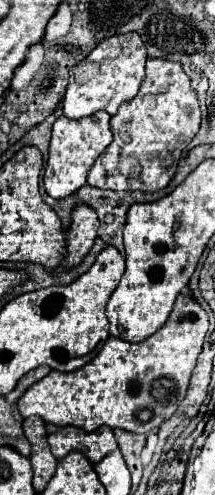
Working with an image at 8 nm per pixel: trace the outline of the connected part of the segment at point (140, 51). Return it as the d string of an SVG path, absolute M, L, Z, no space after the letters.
M135 32L105 38L85 60L71 68L67 94L63 98L63 114L67 118L83 118L99 110L105 110L111 116L117 114L117 108L123 102L133 100L133 96L139 92L145 78L145 60L147 50Z

